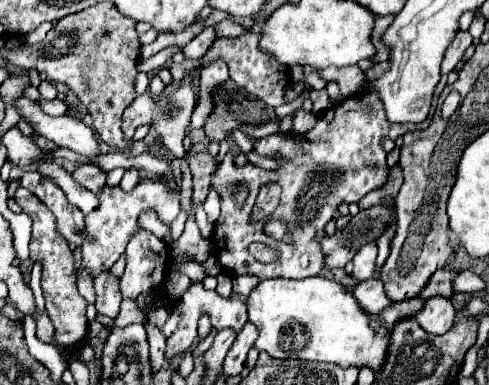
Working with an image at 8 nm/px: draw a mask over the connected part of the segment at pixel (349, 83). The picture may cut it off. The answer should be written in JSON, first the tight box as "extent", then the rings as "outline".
{"extent":[318,65,367,98],"outline":[[[357,65],[341,68],[332,66],[319,70],[318,73],[326,82],[337,81],[345,98],[360,93],[367,81],[363,71]]]}

